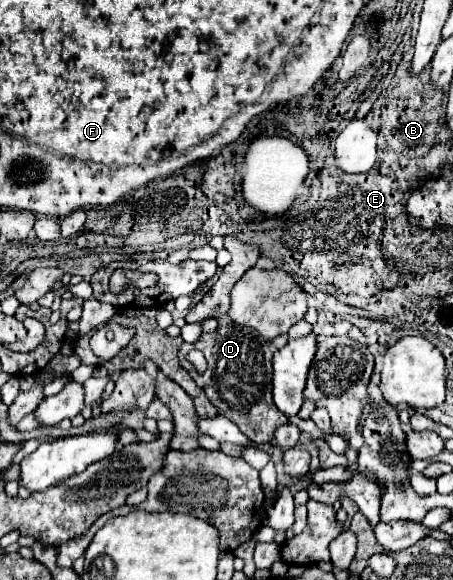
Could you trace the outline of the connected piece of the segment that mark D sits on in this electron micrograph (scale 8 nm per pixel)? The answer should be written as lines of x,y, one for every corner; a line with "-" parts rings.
220,325
218,331
204,333
196,343
184,343
180,349
182,353
200,349
206,355
208,367
202,375
194,371
194,381
198,383
198,387
204,389
210,403
218,407
218,415
236,423
240,431
254,443
270,443
274,439
274,431
280,425
290,423
288,417
282,415
272,401
272,355
286,341
286,335
264,341
258,331
250,327

